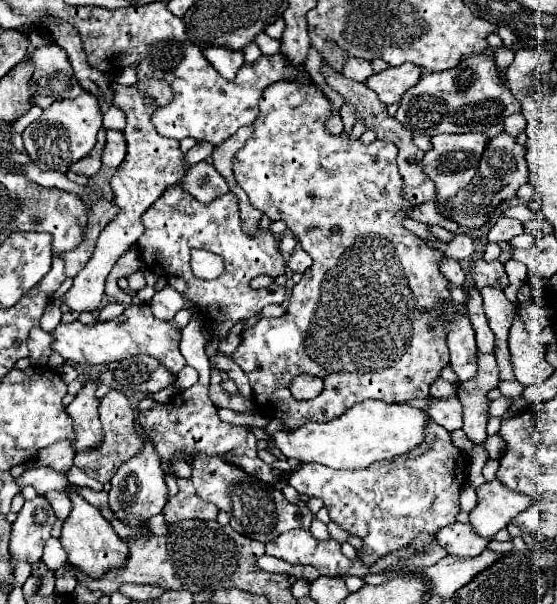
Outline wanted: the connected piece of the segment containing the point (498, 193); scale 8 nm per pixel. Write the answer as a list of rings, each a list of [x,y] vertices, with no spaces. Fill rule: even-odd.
[[[503,131],[501,135],[493,137],[485,151],[483,151],[483,157],[479,161],[479,173],[473,177],[471,185],[467,185],[467,189],[459,191],[455,195],[455,199],[449,201],[449,205],[453,207],[451,211],[451,219],[463,227],[481,227],[487,223],[487,215],[489,211],[499,205],[501,201],[505,199],[511,199],[517,189],[529,181],[527,177],[527,159],[525,159],[525,153],[527,149],[523,145],[519,145],[515,141],[515,137],[511,137],[507,131]]]

